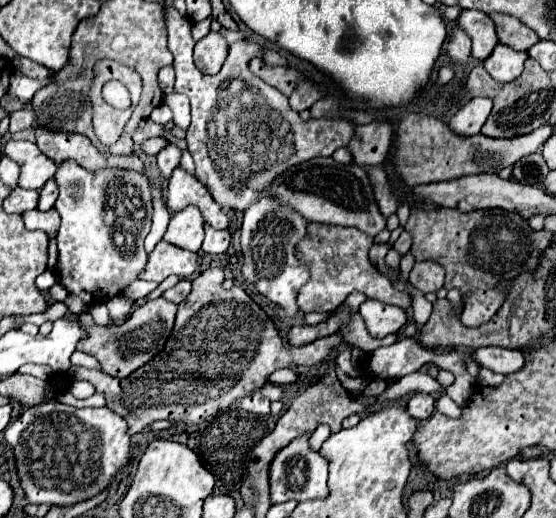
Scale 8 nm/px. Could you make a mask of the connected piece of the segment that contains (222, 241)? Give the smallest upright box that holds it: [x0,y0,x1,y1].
[203,224,231,254]

